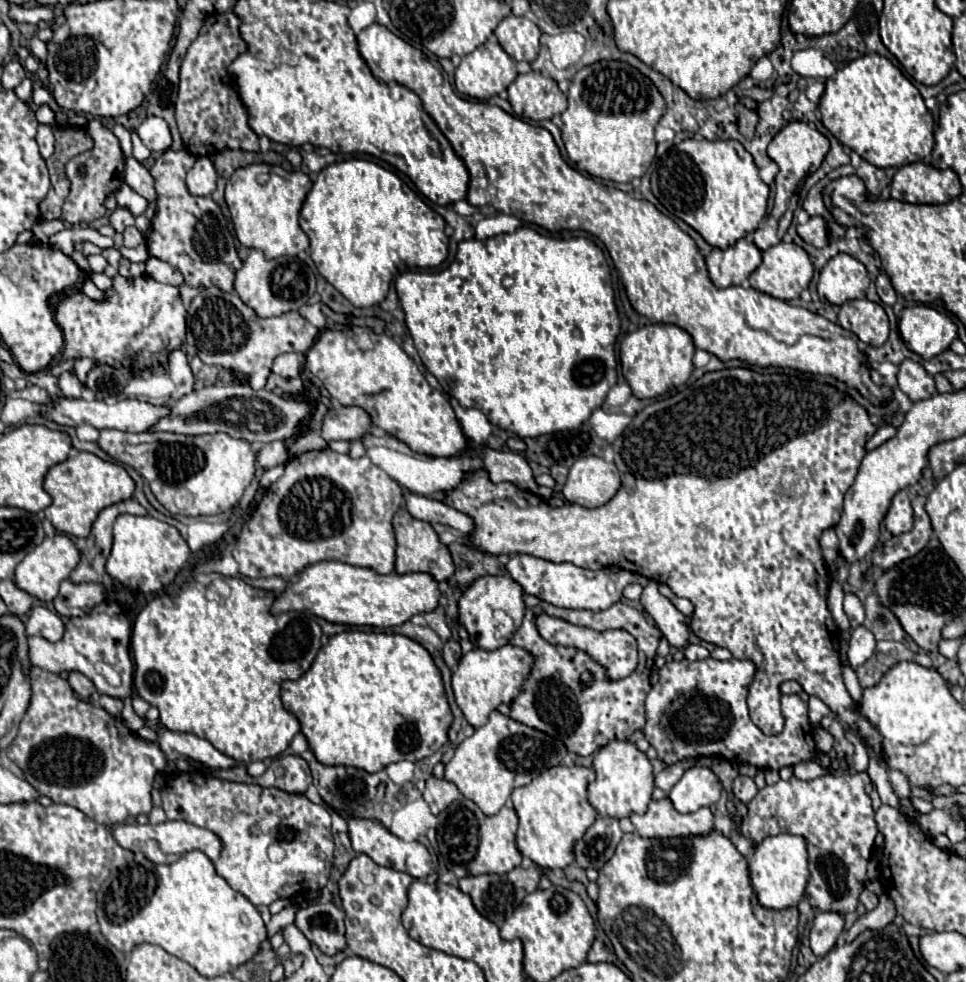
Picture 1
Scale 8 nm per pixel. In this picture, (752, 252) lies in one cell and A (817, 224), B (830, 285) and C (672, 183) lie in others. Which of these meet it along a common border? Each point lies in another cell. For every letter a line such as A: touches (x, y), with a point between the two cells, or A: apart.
A: apart
B: apart
C: touches (730, 245)

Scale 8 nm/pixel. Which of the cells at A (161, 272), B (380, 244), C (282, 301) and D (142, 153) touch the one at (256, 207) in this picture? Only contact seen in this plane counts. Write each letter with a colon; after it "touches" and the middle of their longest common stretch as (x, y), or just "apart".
A: apart
B: touches (299, 216)
C: touches (273, 258)
D: apart

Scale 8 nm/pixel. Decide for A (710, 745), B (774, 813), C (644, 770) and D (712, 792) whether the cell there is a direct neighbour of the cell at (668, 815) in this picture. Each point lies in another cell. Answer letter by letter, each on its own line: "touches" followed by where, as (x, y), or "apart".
A: apart
B: apart
C: touches (643, 812)
D: touches (683, 812)

